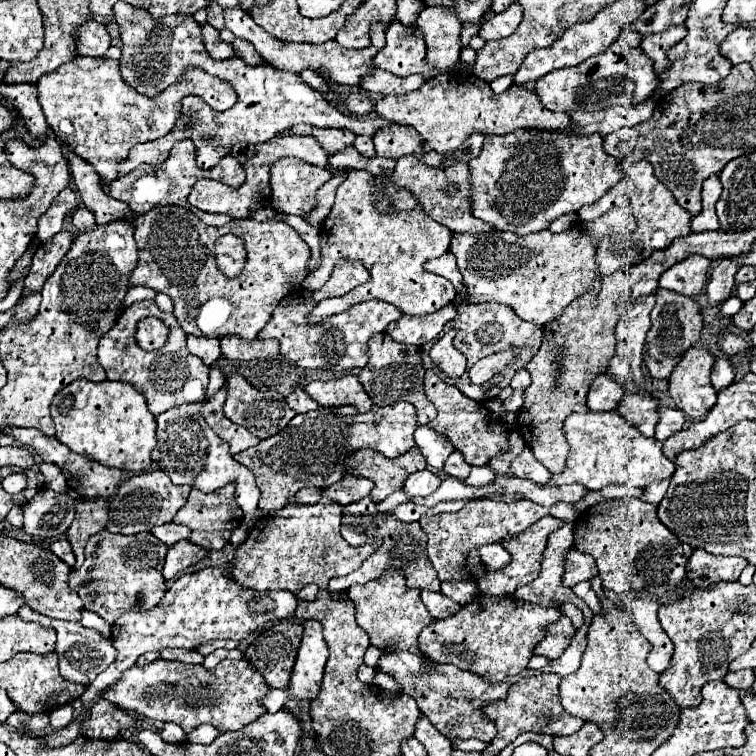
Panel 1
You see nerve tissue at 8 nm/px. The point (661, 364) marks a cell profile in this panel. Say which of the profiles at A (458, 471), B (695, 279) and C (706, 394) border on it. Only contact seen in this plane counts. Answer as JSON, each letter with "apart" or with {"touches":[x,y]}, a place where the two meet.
{"A":"apart","B":{"touches":[675,291]},"C":{"touches":[681,359]}}

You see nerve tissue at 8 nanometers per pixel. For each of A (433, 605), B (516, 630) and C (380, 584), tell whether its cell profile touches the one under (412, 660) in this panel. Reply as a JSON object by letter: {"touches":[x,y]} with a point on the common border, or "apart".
{"A":"apart","B":{"touches":[466,670]},"C":{"touches":[401,650]}}

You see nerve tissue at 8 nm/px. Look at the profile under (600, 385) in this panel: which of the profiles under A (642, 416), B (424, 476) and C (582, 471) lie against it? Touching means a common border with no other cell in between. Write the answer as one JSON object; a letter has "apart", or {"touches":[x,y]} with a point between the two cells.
{"A":{"touches":[621,399]},"B":"apart","C":{"touches":[602,411]}}

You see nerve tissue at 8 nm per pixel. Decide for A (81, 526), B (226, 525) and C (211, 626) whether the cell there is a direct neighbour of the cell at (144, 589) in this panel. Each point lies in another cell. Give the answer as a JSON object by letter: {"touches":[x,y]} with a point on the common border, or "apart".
{"A":{"touches":[84,548]},"B":{"touches":[183,525]},"C":{"touches":[141,611]}}

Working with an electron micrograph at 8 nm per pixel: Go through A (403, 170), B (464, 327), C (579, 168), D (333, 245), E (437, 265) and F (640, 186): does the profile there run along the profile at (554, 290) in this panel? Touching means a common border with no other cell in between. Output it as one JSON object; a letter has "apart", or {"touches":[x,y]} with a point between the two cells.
{"A":{"touches":[472,233]},"B":{"touches":[512,311]},"C":{"touches":[517,233]},"D":{"touches":[450,241]},"E":{"touches":[456,265]},"F":{"touches":[613,234]}}

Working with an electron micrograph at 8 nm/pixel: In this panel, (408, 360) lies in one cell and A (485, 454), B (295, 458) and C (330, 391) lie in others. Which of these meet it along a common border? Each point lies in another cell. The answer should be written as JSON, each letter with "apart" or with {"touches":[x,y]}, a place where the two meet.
{"A":{"touches":[428,398]},"B":{"touches":[401,401]},"C":{"touches":[365,391]}}

